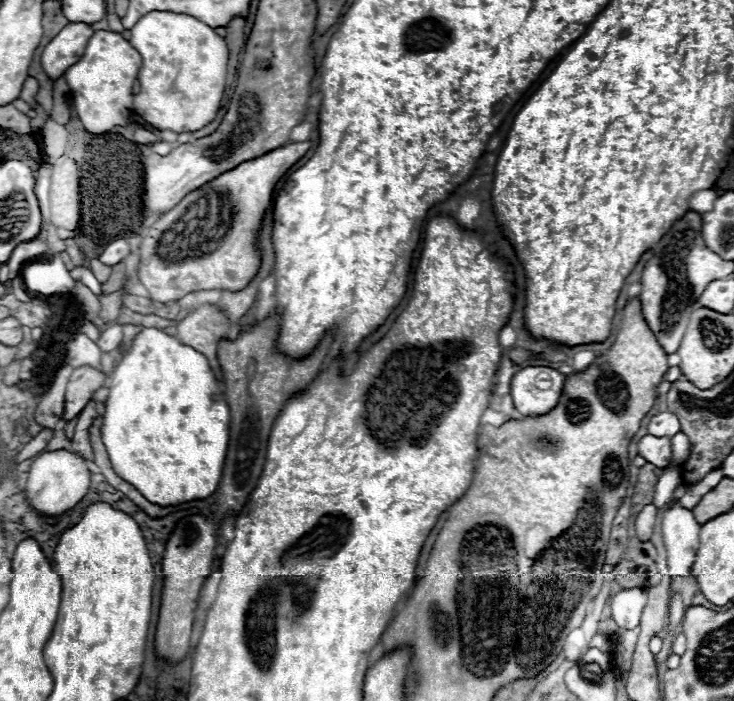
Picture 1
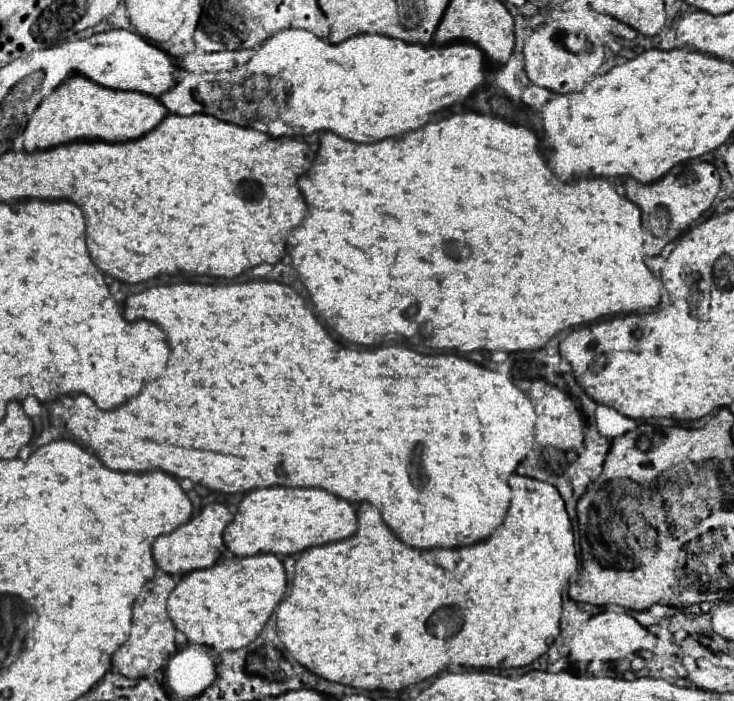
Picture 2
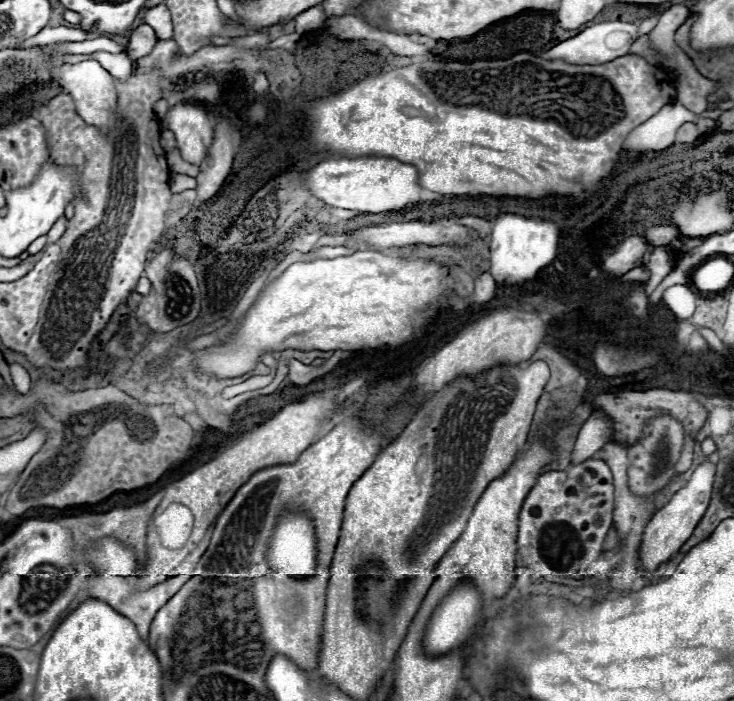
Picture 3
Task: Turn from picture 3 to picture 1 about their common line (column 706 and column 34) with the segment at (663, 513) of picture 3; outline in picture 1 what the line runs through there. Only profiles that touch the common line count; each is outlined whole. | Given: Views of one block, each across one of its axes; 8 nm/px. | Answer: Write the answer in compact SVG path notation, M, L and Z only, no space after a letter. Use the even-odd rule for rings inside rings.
M54 450L54 452L44 452L34 460L28 472L26 496L38 512L56 516L78 504L86 496L88 488L90 488L90 470L86 466L86 460L68 450Z

